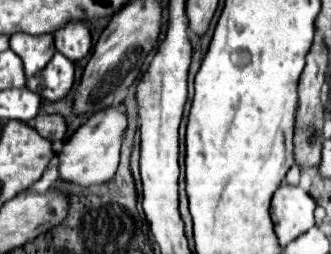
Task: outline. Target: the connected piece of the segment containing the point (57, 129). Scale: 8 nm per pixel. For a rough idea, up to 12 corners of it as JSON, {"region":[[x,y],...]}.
{"region":[[39,114],[35,130],[47,140],[63,140],[67,122],[59,114]]}

